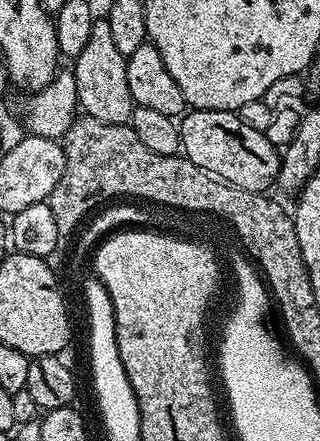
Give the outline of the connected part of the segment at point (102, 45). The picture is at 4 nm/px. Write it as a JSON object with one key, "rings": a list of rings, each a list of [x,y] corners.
{"rings":[[[96,19],[92,23],[92,31],[88,31],[88,44],[78,57],[73,58],[72,70],[76,81],[78,109],[85,116],[113,125],[125,125],[131,120],[135,103],[132,91],[128,91],[126,57],[120,55],[105,19]]]}

